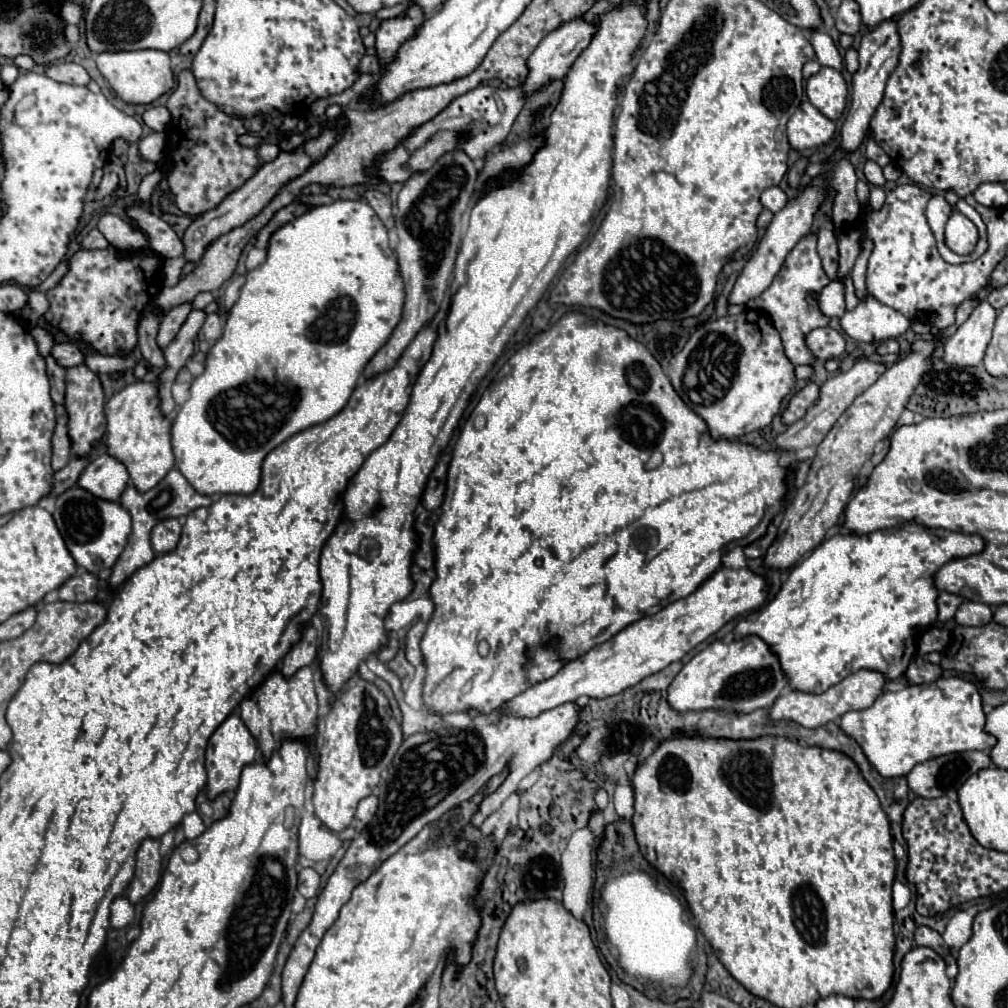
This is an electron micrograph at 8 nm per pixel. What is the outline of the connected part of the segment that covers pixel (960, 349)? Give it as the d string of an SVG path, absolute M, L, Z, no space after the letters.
M981 301L969 315L969 319L945 339L943 361L957 367L975 367L983 361L987 343L991 341L991 331L997 311Z

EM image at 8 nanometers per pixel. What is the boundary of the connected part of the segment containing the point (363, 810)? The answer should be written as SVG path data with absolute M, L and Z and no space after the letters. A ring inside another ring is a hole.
M369 795L369 797L365 797L365 799L361 799L359 801L359 805L357 805L357 813L355 813L355 829L363 829L371 819L373 819L373 815L375 815L375 811L377 811L377 797L375 795Z

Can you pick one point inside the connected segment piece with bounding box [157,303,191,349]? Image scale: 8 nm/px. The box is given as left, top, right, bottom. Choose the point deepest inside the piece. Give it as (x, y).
(174, 319)

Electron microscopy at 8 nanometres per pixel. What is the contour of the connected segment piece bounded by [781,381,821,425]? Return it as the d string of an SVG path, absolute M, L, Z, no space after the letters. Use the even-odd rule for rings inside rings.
M809 381L801 391L797 391L797 393L789 399L787 409L781 413L783 425L793 425L795 421L799 421L799 419L807 413L807 409L817 403L817 399L819 399L819 389L821 389L819 383Z

